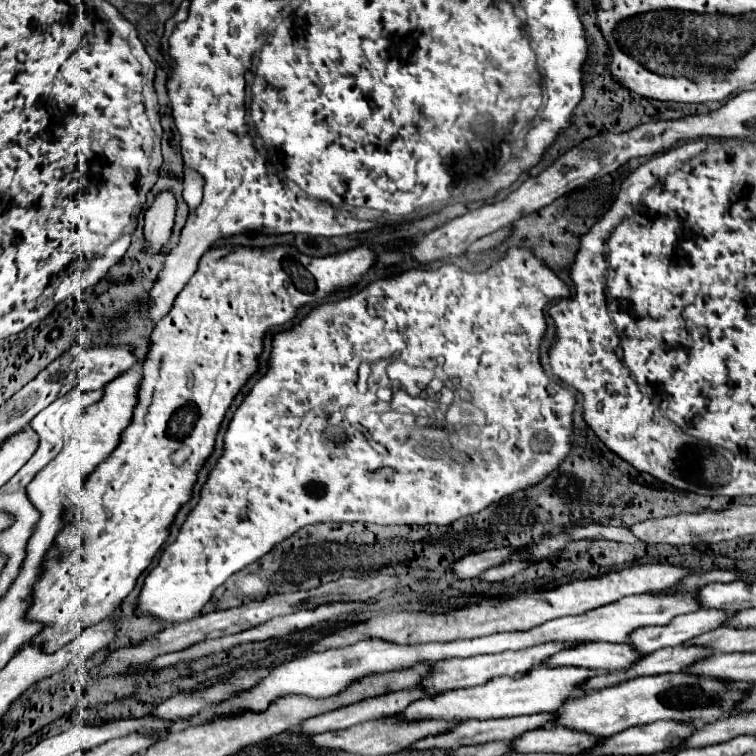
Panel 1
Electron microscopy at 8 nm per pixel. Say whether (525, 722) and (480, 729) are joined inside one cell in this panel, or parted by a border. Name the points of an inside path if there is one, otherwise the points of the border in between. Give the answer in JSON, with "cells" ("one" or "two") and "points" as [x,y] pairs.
{"cells":"one","points":[[503,725]]}

